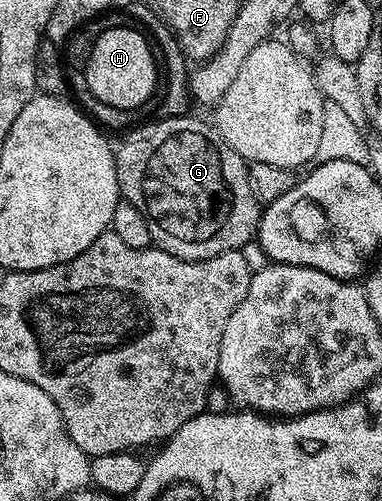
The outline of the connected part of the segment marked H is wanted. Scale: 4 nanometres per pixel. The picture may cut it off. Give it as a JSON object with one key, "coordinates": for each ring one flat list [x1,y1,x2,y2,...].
{"coordinates":[[124,26,104,30,96,39,96,43,90,46,90,58,85,68,88,87,92,95,100,103,106,103,111,107,138,110,153,94,160,78,160,65,153,57,150,50,151,44,151,38,138,27]]}

